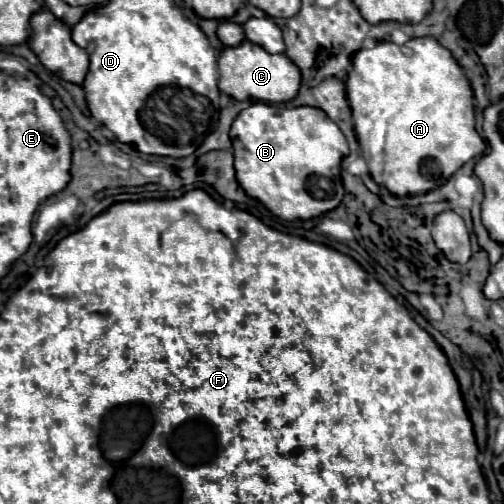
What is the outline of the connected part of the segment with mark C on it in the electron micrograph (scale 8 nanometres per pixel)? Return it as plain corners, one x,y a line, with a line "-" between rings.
249,40
241,42
235,48
223,48
217,64
219,64
219,90
235,100
257,100
269,104
289,102
291,98
295,98
301,84
299,68
285,54
263,52
263,48
251,44

